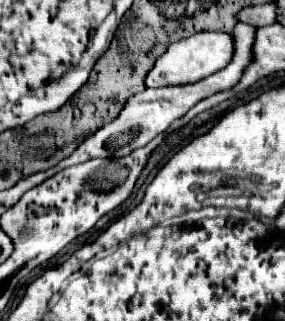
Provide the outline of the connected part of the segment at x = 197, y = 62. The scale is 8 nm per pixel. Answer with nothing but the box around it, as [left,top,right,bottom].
[146,32,234,88]

